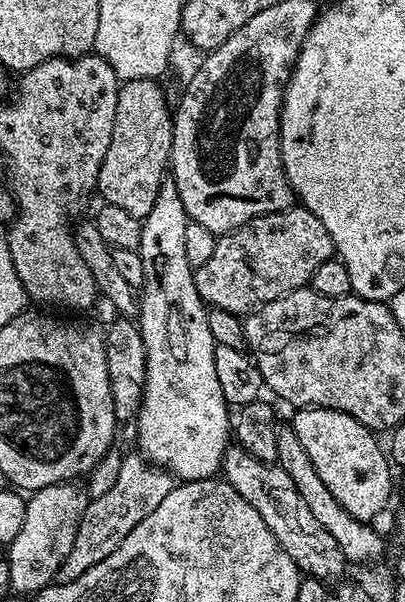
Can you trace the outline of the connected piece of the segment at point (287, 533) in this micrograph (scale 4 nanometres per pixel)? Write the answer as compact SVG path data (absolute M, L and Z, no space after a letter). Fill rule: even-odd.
M230 447L222 460L221 472L224 480L236 487L236 491L240 491L240 495L244 495L244 499L256 507L256 511L260 511L260 519L268 523L268 531L276 535L280 547L288 551L303 574L318 577L327 583L345 574L342 572L348 568L348 562L344 551L340 551L340 543L336 543L336 539L332 539L332 535L328 535L328 531L316 523L316 515L312 515L312 511L308 511L308 503L300 499L296 483L292 483L292 479L277 463L269 465L248 455L248 451Z

